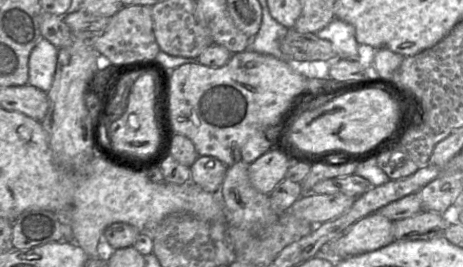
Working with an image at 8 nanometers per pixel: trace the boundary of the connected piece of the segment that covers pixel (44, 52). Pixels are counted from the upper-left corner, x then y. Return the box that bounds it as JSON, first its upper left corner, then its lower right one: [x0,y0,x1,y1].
[28,37,58,93]

